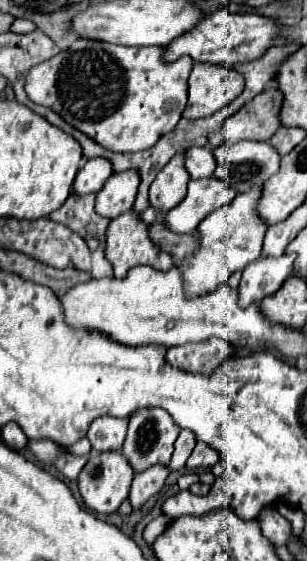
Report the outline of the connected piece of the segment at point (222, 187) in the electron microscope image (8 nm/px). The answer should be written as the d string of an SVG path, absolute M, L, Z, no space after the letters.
M191 179L185 199L163 215L163 225L173 233L195 235L201 221L235 199L235 191L221 179Z

